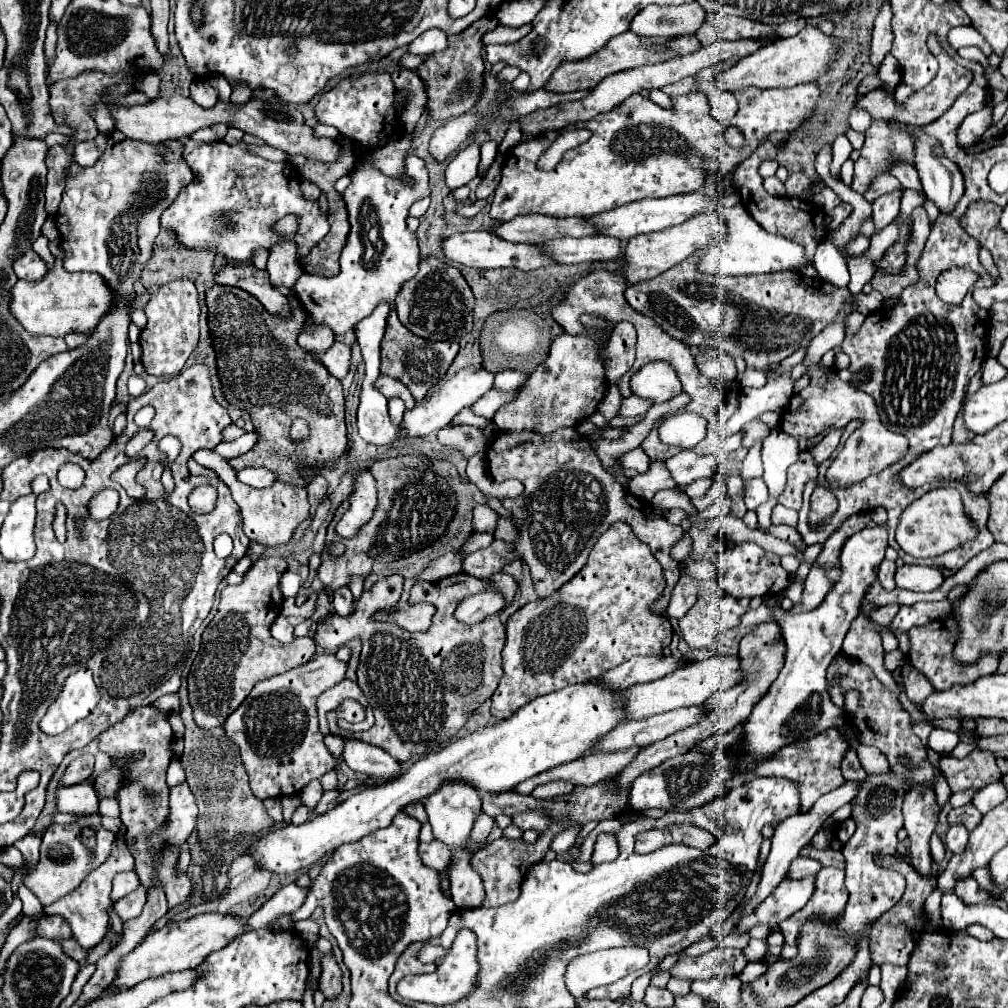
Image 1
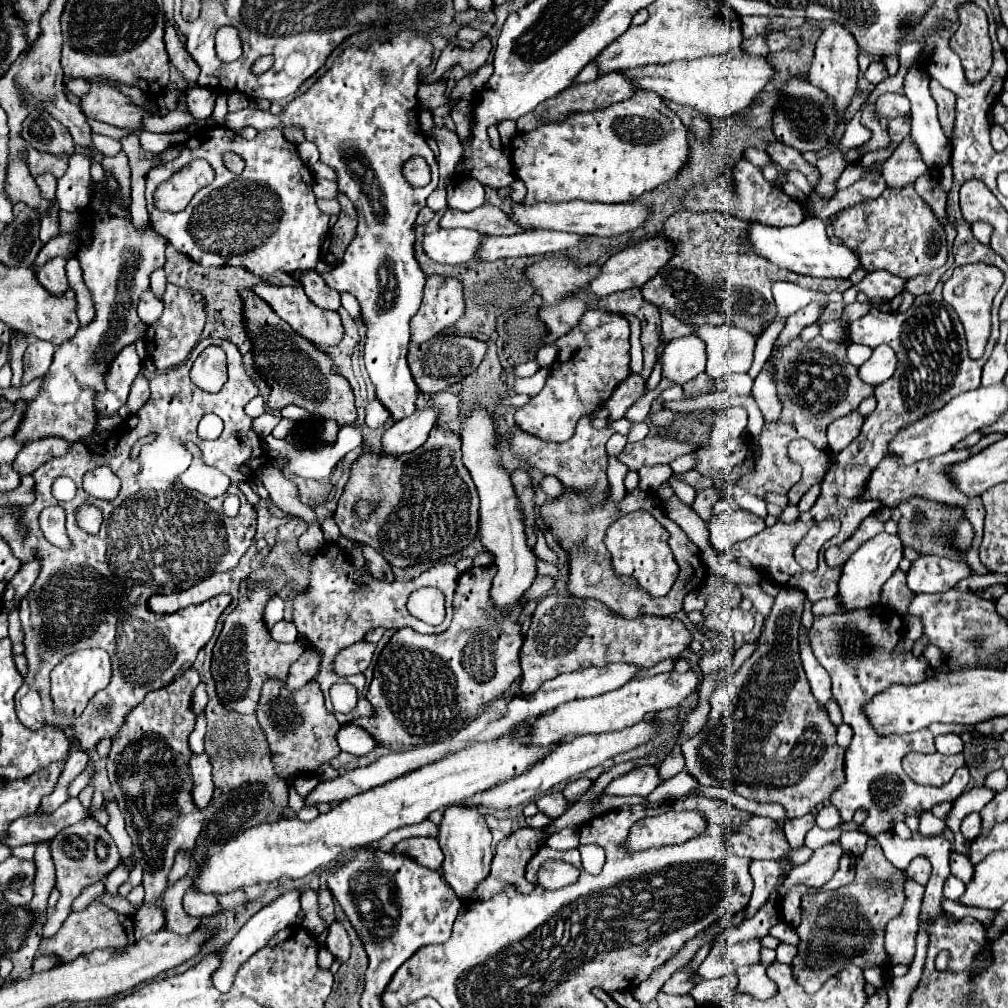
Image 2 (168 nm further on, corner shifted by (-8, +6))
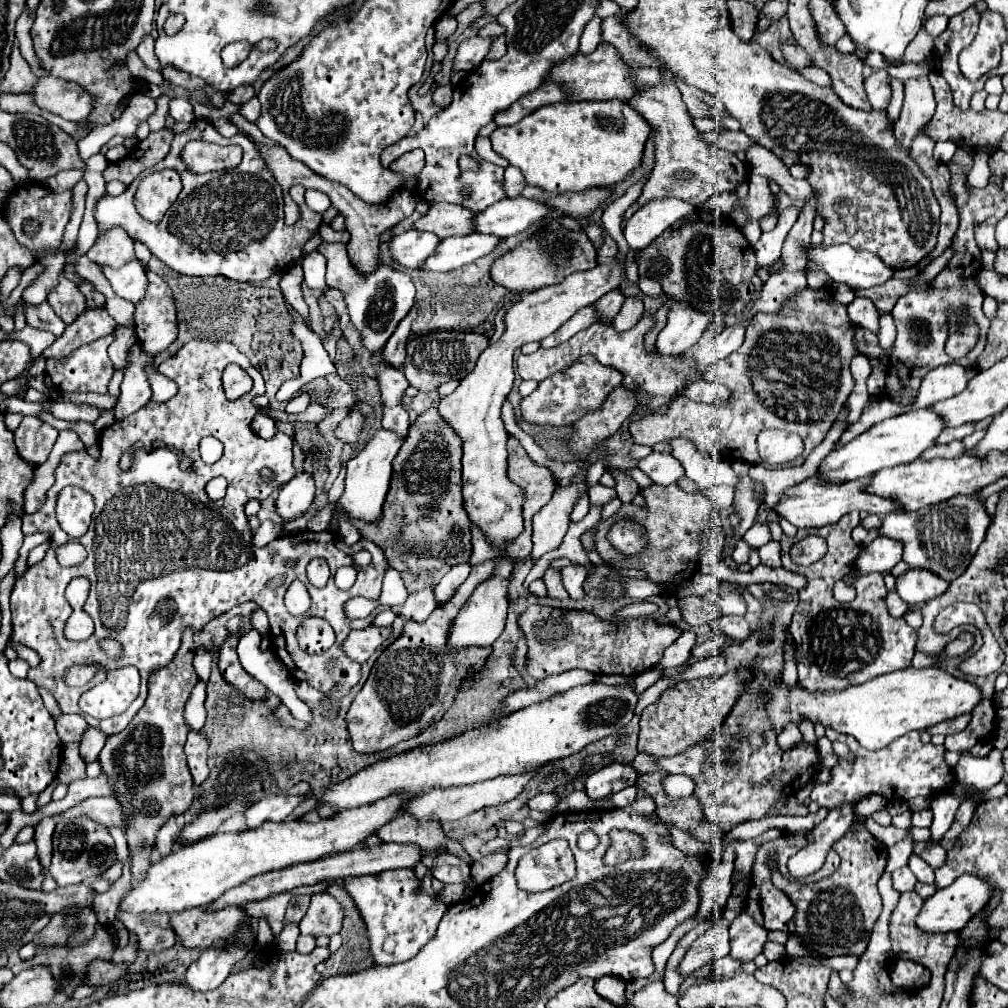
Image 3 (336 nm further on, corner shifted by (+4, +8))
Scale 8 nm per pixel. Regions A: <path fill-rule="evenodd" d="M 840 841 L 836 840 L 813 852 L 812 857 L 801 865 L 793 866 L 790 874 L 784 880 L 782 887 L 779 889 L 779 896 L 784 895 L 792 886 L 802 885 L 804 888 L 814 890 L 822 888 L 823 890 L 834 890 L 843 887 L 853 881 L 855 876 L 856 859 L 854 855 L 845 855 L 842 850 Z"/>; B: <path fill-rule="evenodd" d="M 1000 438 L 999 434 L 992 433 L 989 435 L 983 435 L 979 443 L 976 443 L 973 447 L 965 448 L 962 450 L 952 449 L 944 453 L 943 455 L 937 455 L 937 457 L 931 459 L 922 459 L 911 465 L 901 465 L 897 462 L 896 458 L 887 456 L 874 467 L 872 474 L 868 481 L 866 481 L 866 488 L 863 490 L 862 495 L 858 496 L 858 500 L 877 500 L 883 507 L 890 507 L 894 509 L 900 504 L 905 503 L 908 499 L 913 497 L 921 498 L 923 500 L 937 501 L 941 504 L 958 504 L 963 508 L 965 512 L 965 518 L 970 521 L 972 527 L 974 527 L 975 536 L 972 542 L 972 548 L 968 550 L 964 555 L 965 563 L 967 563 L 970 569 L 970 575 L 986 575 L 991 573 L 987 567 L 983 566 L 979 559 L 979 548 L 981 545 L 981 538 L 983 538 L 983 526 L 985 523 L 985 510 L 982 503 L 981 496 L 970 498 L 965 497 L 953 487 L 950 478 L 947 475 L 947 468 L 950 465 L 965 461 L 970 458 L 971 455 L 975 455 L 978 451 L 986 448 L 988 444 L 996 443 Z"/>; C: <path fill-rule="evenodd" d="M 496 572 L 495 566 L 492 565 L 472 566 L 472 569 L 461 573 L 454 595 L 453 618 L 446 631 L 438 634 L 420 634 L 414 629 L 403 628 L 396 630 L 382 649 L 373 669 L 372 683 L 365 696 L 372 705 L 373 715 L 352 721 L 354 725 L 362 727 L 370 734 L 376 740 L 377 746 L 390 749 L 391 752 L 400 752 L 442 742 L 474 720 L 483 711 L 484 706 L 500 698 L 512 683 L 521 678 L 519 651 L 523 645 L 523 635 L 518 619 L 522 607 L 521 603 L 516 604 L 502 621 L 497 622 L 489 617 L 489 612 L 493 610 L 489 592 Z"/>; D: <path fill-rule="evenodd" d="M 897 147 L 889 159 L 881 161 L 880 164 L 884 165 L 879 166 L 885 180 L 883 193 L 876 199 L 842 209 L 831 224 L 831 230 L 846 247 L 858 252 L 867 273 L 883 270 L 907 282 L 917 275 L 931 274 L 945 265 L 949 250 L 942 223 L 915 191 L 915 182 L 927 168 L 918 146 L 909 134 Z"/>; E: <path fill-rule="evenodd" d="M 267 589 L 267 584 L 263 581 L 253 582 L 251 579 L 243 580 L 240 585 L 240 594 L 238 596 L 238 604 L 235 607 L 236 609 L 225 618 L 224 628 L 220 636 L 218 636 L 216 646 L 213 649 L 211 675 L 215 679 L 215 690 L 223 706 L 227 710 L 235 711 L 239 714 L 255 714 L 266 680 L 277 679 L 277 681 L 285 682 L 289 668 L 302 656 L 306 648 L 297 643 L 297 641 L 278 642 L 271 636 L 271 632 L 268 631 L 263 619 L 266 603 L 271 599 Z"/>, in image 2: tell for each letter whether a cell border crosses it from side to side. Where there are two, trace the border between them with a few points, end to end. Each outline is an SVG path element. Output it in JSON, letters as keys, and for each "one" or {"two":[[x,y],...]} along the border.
{"A":{"two":[[844,853],[840,858],[835,873],[822,888]]},"B":"one","C":"one","D":{"two":[[913,185],[905,185],[899,189],[885,186]]},"E":"one"}

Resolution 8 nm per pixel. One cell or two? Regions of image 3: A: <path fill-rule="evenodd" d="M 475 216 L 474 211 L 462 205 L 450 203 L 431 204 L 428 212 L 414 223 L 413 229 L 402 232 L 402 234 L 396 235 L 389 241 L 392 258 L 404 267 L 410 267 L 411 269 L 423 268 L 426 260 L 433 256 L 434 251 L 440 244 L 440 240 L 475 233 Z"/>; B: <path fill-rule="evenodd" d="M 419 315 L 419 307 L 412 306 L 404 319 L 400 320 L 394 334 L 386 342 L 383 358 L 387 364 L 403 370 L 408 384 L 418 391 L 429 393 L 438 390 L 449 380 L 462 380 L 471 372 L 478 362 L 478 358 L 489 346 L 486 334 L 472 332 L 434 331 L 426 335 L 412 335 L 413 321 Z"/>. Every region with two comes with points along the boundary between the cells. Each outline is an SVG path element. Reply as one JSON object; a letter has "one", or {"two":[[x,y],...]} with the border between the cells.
{"A":{"two":[[413,229],[431,231],[441,239]]},"B":{"two":[[412,335],[407,340],[406,353],[402,365],[403,369]]}}

